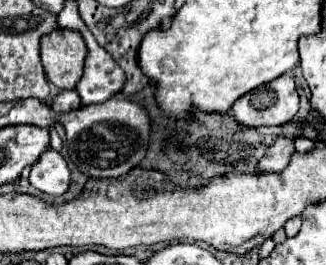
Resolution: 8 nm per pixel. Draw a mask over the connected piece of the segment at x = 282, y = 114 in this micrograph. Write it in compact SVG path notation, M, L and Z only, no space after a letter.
M290 73L280 75L268 85L260 85L232 105L232 115L240 125L284 125L298 113L298 93Z

